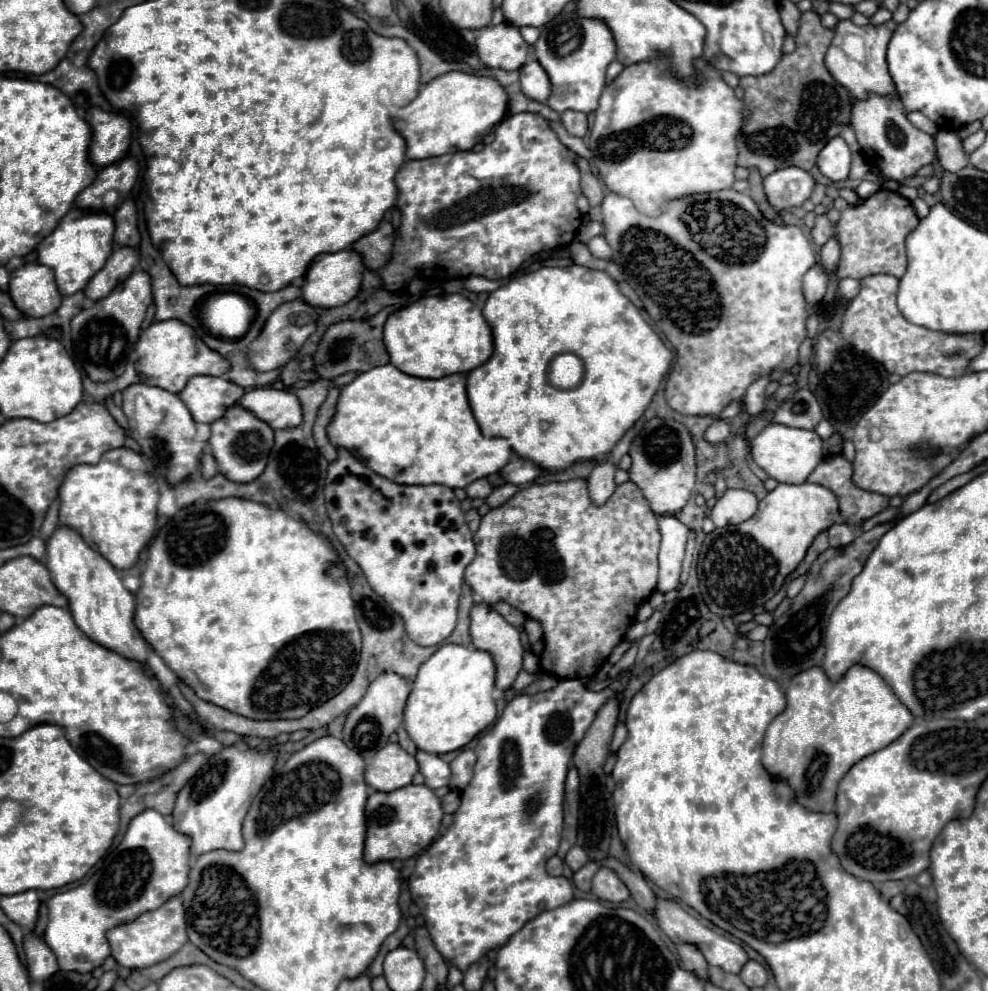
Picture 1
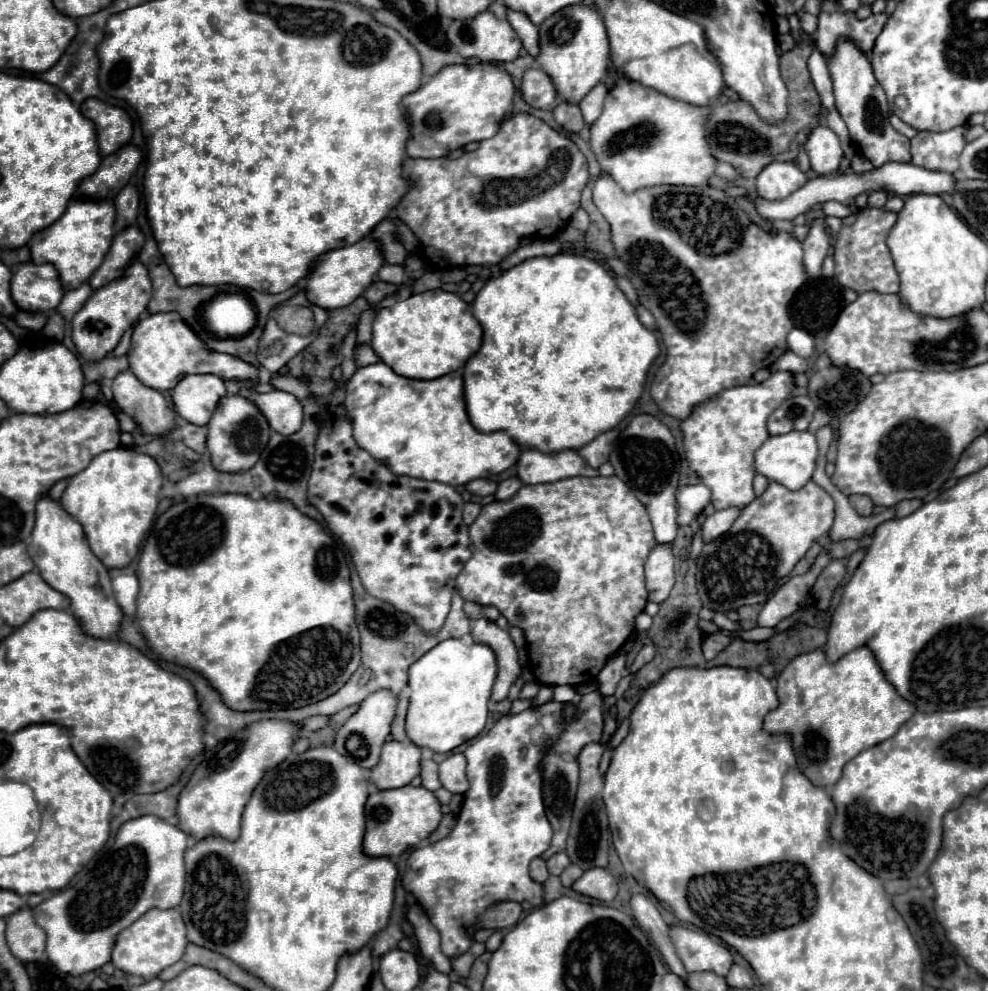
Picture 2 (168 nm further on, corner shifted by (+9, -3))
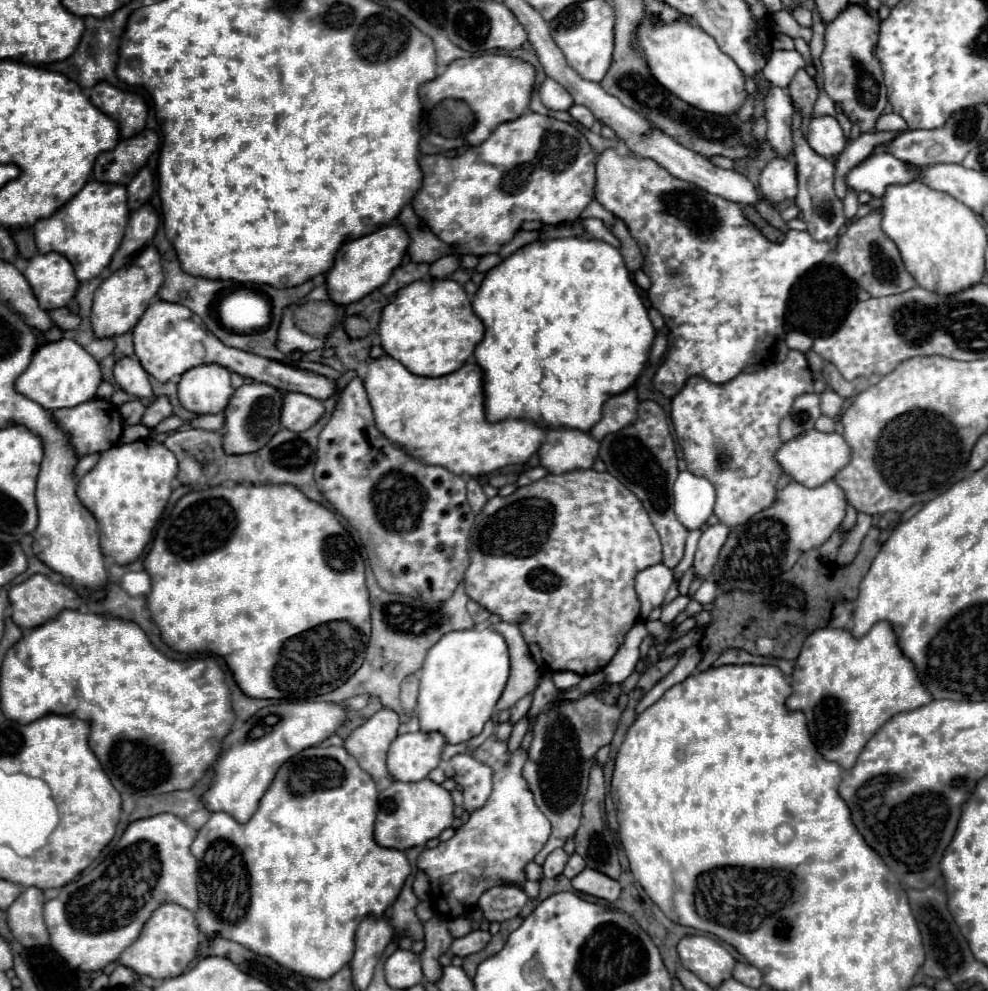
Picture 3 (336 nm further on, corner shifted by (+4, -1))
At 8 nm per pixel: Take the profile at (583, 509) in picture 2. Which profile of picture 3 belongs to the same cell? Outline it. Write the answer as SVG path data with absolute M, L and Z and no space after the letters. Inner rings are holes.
M577 469L577 471L567 471L561 475L547 475L541 481L519 487L515 493L511 493L507 497L497 495L493 499L489 499L485 503L485 507L481 509L481 513L477 513L477 517L475 517L471 537L469 537L469 559L471 559L471 563L465 571L465 591L473 601L477 601L489 613L499 615L501 621L519 625L525 641L539 645L541 655L547 661L551 671L575 671L579 675L591 675L591 673L601 671L613 659L613 655L621 647L627 631L637 623L639 601L635 595L635 575L651 565L661 563L661 541L641 505L641 501L637 501L637 497L633 497L633 493L629 493L629 489L625 489L625 485L621 485L607 471L599 473L593 469ZM521 615L527 615L527 619L519 623Z

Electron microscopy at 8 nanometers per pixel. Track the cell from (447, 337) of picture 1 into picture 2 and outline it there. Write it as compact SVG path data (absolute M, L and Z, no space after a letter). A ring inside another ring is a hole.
M434 289L434 293L418 293L408 297L406 301L398 301L392 307L382 307L376 313L374 325L372 325L372 349L376 355L392 367L394 373L410 379L436 379L442 375L448 375L456 369L462 369L466 361L480 349L482 345L482 327L476 323L470 307L454 293L446 293L442 289Z

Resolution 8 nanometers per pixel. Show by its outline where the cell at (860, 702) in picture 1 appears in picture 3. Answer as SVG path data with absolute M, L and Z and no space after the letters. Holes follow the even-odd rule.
M887 621L875 623L871 631L859 639L855 639L849 629L825 627L825 629L813 631L805 639L803 649L795 661L791 687L793 687L793 695L787 699L787 709L789 711L799 709L807 715L809 731L819 753L825 759L839 763L843 769L851 769L855 765L869 737L873 737L873 733L877 733L877 729L887 719L891 719L895 713L911 711L933 701L927 687L919 681L913 661L905 657L901 647L897 645L897 635L891 623Z

